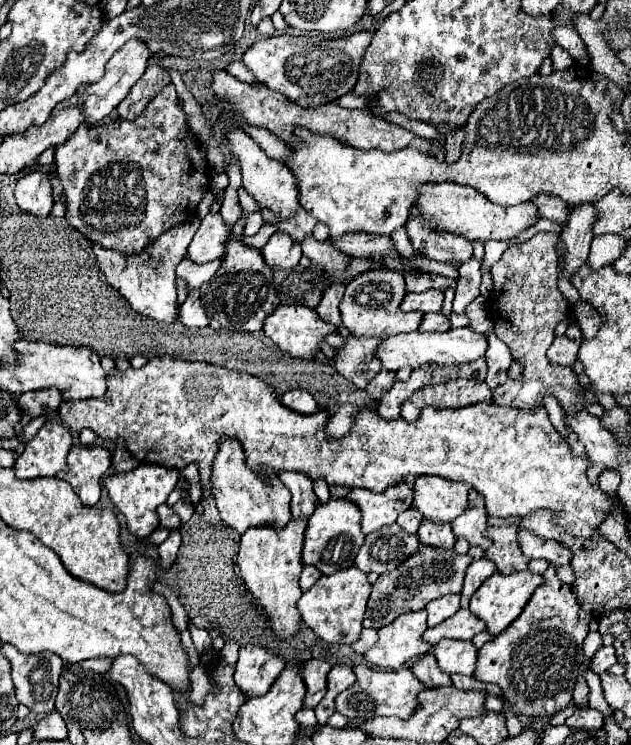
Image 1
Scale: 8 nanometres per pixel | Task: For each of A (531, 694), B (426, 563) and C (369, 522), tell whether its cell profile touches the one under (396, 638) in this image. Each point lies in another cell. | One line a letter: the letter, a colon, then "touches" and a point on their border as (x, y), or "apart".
A: apart
B: touches (398, 616)
C: apart

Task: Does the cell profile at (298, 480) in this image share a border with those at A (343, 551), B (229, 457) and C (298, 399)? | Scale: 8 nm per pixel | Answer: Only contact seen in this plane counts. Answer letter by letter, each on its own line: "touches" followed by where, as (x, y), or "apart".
A: touches (314, 511)
B: touches (289, 493)
C: apart

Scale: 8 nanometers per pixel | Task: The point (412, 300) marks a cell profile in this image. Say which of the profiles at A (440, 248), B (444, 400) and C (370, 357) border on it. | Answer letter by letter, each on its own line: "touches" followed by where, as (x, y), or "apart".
A: apart
B: apart
C: apart

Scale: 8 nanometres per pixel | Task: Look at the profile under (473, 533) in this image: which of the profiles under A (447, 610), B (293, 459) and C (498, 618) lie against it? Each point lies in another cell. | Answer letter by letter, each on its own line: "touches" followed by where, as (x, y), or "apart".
A: apart
B: touches (483, 500)
C: apart

